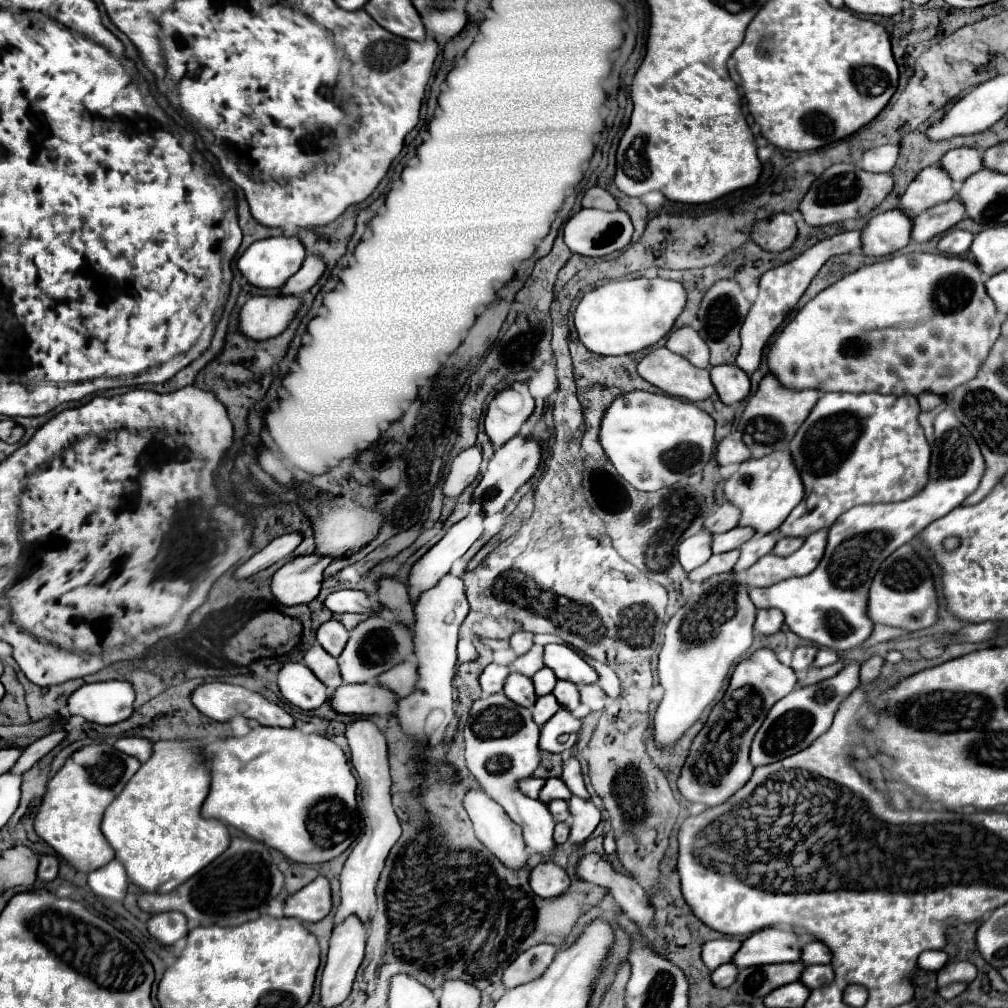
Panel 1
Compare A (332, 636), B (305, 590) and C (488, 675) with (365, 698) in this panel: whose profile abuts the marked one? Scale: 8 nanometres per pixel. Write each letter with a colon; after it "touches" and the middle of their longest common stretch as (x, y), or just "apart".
A: apart
B: apart
C: apart

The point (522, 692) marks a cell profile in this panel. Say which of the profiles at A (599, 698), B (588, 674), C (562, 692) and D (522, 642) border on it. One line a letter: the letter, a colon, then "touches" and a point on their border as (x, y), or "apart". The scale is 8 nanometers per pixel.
A: apart
B: apart
C: apart
D: apart

